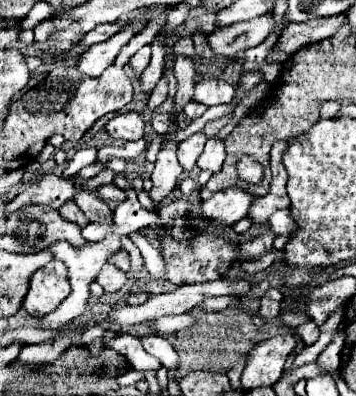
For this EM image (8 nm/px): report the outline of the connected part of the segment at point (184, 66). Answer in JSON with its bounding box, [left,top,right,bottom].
[173,57,195,111]

